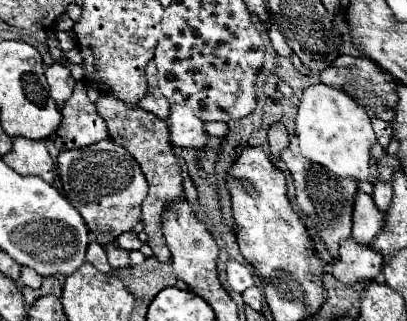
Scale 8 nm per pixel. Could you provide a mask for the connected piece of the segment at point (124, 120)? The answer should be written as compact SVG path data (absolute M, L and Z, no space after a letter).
M100 93L98 101L96 101L96 109L104 117L108 131L110 131L110 137L114 141L118 141L118 145L126 147L126 151L140 163L140 169L148 179L150 191L142 203L142 225L144 225L144 231L148 235L148 245L152 247L154 257L158 257L160 263L166 263L170 259L170 249L164 243L164 235L162 235L162 223L160 223L162 221L162 209L164 209L166 201L178 199L184 193L182 191L180 165L172 153L168 123L164 119L156 117L154 113L144 111L138 105L128 105L126 101L122 101L120 97L116 97L112 93Z

